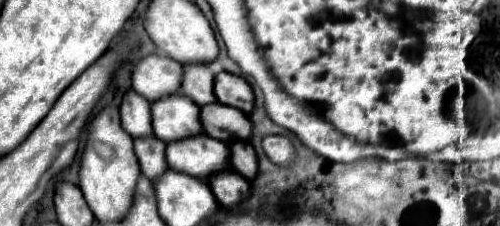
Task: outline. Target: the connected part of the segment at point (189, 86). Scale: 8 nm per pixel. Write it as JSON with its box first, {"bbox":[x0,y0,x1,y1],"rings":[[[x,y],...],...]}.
{"bbox":[182,66,214,106],"rings":[[[184,66],[184,70],[186,82],[182,82],[182,92],[198,106],[214,104],[214,74],[210,66]]]}

